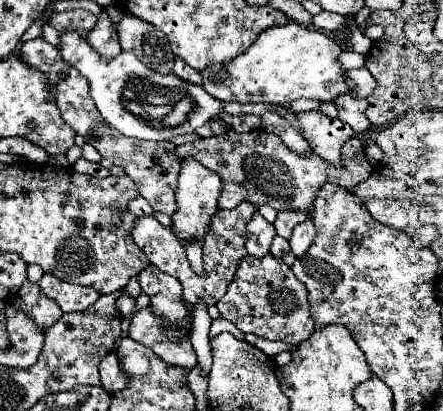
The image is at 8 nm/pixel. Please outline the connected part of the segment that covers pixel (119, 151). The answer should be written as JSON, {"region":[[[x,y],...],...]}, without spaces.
{"region":[[[34,38],[22,44],[22,52],[20,56],[24,58],[24,62],[30,62],[32,66],[36,66],[40,72],[44,72],[48,76],[48,80],[52,84],[56,84],[54,96],[56,96],[56,104],[62,112],[62,120],[82,138],[86,138],[88,144],[92,144],[102,158],[108,158],[114,162],[114,166],[124,168],[124,172],[134,180],[134,184],[138,186],[140,196],[144,196],[150,206],[154,208],[154,212],[164,212],[168,216],[176,214],[176,184],[178,184],[178,174],[180,174],[180,158],[176,156],[176,146],[172,142],[150,142],[150,140],[136,140],[136,138],[126,138],[122,136],[118,130],[114,130],[112,126],[108,126],[108,122],[104,122],[104,118],[100,116],[100,112],[96,110],[90,92],[88,92],[88,80],[72,66],[68,66],[58,52],[46,52],[48,48],[56,48],[52,44],[48,44],[44,38]]]}

